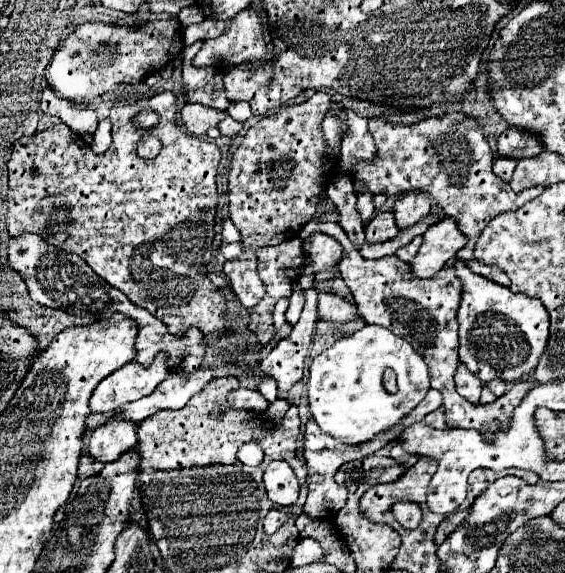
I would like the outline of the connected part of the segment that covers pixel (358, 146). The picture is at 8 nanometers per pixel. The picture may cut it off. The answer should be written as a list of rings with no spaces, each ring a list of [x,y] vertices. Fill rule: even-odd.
[[[346,110],[346,136],[344,136],[344,146],[342,146],[342,170],[350,172],[350,166],[358,160],[370,160],[374,158],[374,142],[368,132],[368,122],[366,118],[358,116],[354,110]]]

